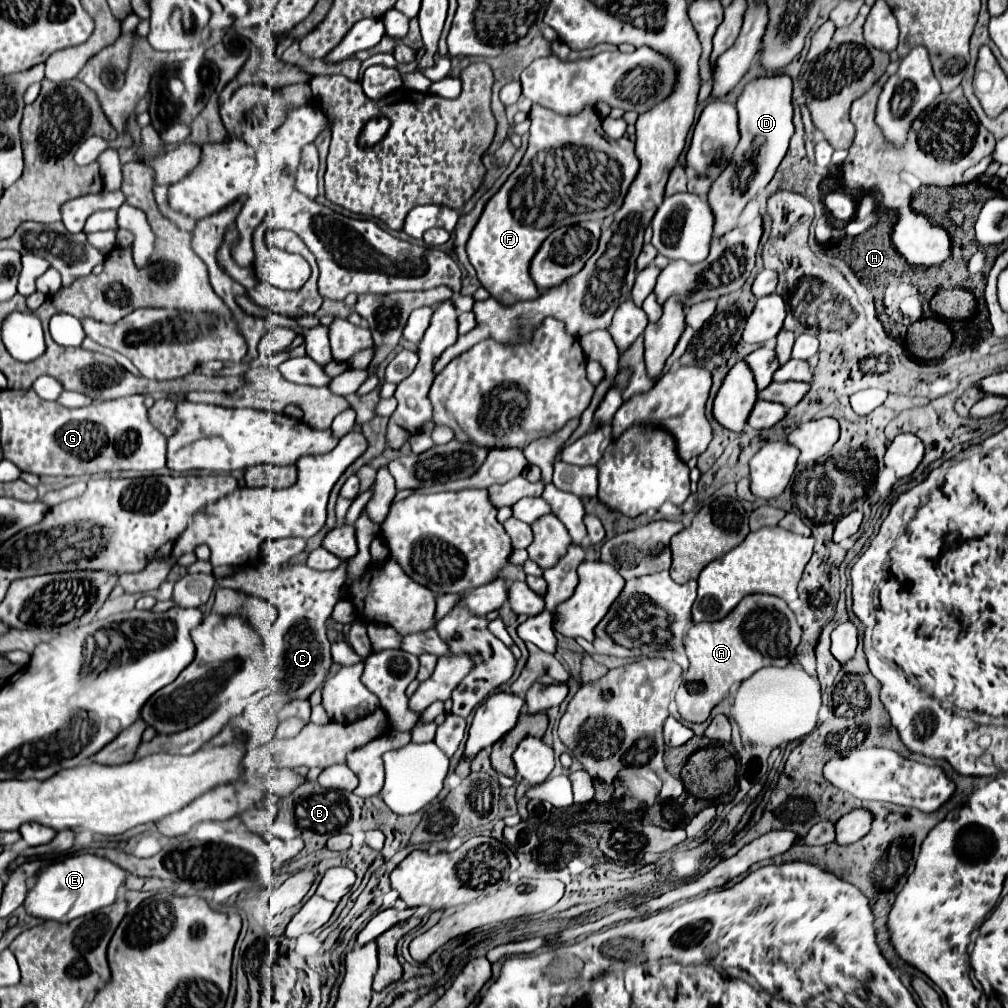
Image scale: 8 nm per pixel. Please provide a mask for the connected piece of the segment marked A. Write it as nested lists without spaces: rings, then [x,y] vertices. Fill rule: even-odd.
[[[750,594],[742,598],[742,604],[738,604],[724,620],[694,624],[684,640],[686,656],[690,660],[684,680],[700,682],[704,686],[702,690],[684,690],[686,694],[676,694],[680,716],[686,722],[704,722],[712,708],[728,694],[732,684],[740,684],[764,666],[786,666],[794,656],[800,634],[802,628],[798,626],[794,612],[784,600],[770,594]]]

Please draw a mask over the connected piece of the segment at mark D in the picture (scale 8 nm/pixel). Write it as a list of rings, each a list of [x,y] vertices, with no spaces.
[[[778,74],[748,82],[736,102],[736,108],[740,116],[740,142],[734,150],[732,162],[720,172],[708,192],[708,204],[716,216],[714,236],[722,236],[736,226],[748,200],[760,190],[760,186],[766,186],[772,180],[778,164],[788,150],[790,138],[794,136],[792,78],[788,74]]]

